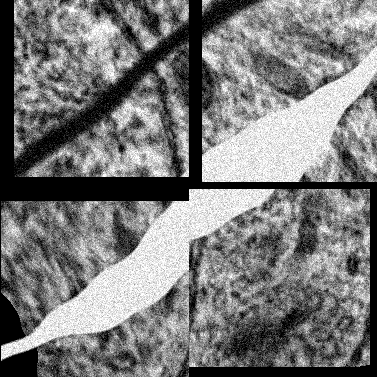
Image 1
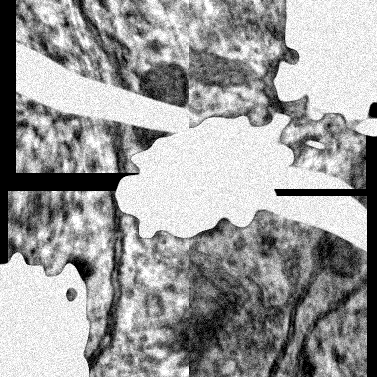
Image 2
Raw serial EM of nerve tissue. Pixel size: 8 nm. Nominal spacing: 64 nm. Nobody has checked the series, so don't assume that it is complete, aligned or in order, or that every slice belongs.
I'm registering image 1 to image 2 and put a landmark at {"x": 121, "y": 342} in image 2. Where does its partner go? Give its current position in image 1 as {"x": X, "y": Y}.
{"x": 194, "y": 342}

